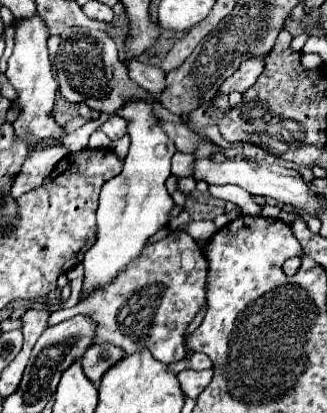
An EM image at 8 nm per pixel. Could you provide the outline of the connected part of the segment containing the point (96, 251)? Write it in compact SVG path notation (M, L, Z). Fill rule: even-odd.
M131 101L117 111L129 125L129 155L125 159L123 171L107 181L101 189L99 209L97 209L97 241L85 253L83 267L83 291L99 285L103 289L115 279L115 275L133 259L139 257L147 239L167 225L169 211L173 209L173 199L165 189L165 181L171 175L171 157L177 151L167 133L157 125L153 117L153 107L149 101Z

